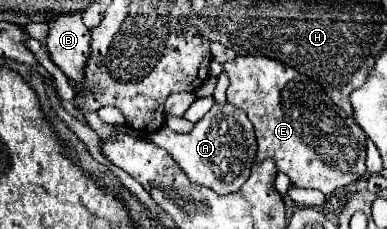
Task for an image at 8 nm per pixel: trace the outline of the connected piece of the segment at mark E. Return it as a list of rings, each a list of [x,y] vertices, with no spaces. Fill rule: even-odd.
[[[254,55],[236,57],[224,63],[224,73],[230,79],[230,85],[226,89],[228,103],[242,109],[254,125],[256,141],[258,141],[256,163],[262,163],[264,159],[272,159],[276,163],[276,169],[284,171],[292,179],[294,187],[318,189],[324,195],[354,183],[366,173],[364,131],[356,125],[352,117],[348,117],[340,107],[336,107],[332,99],[328,99],[328,95],[318,83],[314,83],[306,75],[294,71],[292,67],[280,61],[274,61],[268,57],[254,57]]]

